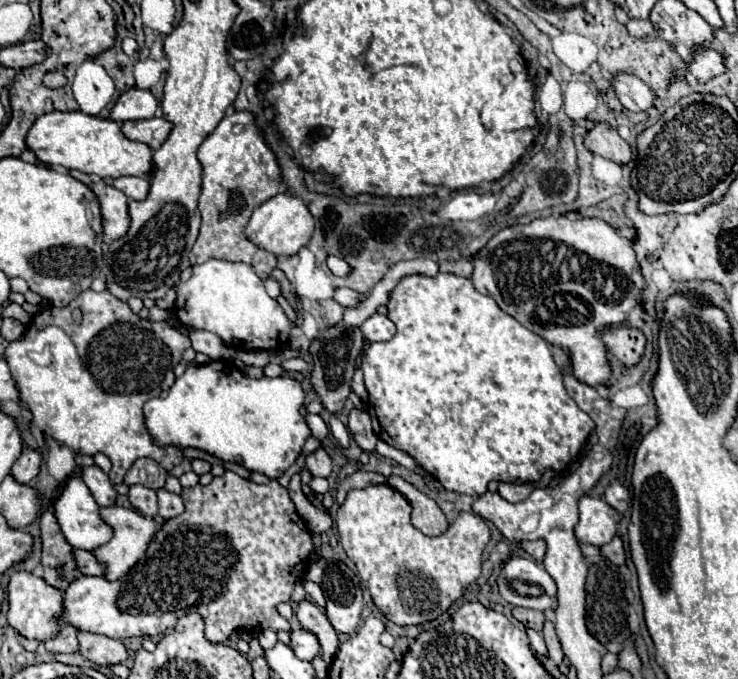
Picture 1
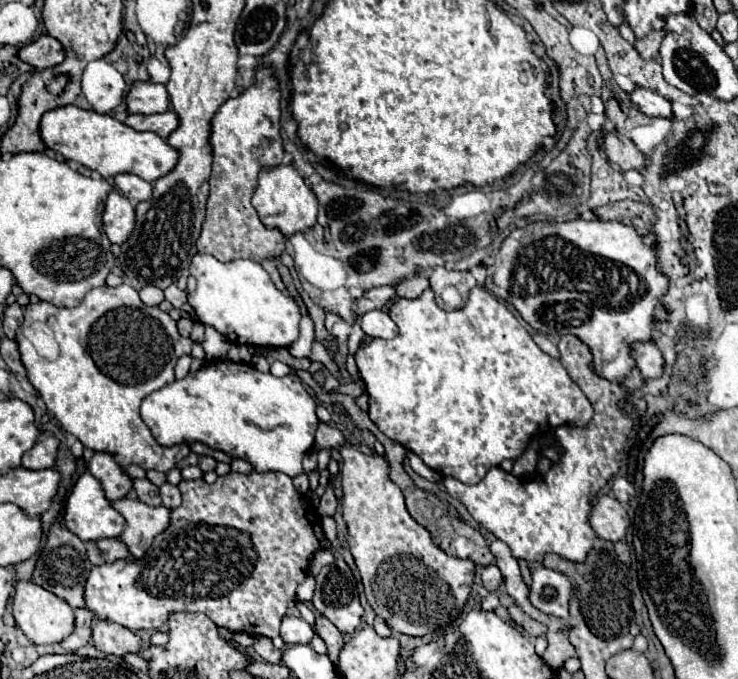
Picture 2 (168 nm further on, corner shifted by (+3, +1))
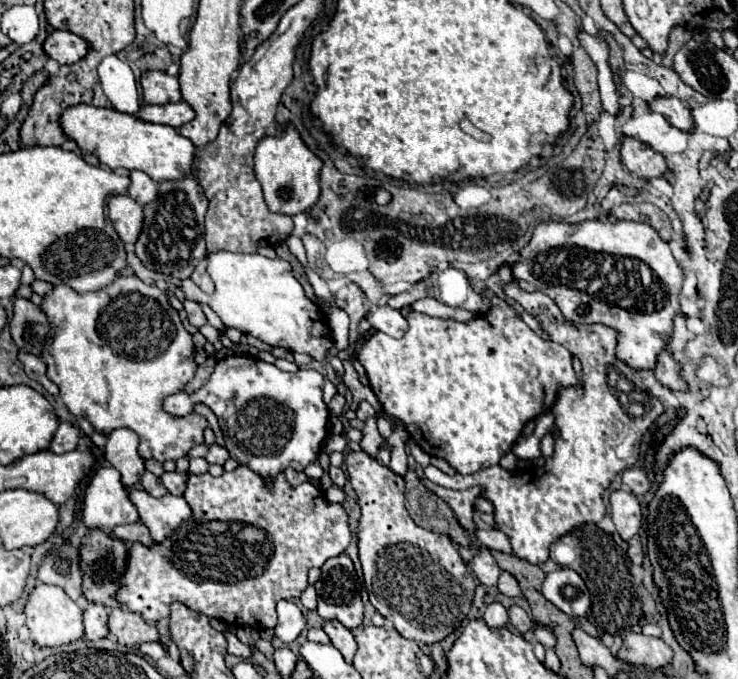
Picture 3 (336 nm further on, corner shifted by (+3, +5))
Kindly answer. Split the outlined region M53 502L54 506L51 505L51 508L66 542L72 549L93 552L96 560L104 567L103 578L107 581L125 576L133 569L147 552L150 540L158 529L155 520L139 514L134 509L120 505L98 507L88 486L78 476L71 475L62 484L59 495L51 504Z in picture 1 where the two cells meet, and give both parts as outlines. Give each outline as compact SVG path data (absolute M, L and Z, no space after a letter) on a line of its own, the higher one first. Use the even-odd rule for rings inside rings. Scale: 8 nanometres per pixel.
M71 475L62 484L59 495L52 500L51 504L53 502L54 506L51 505L53 514L55 514L66 542L72 546L72 549L93 552L112 538L112 529L100 518L100 507L96 504L90 490L88 490L88 486L84 484L81 477Z
M120 505L100 507L100 518L112 529L113 535L106 544L93 550L96 560L104 567L103 578L113 581L125 576L131 571L138 560L144 556L149 548L149 543L158 529L157 523L150 517L136 512L134 509L124 508Z

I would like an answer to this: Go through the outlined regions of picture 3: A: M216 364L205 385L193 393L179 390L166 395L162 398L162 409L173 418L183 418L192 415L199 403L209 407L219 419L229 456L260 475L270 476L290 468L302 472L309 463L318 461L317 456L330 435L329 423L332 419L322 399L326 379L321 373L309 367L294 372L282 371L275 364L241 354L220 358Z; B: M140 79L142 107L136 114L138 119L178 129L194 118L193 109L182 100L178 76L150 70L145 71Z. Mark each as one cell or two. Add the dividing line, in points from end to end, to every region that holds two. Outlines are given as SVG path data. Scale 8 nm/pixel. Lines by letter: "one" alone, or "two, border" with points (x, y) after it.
A: one
B: two, border (182, 100), (167, 104), (142, 104)

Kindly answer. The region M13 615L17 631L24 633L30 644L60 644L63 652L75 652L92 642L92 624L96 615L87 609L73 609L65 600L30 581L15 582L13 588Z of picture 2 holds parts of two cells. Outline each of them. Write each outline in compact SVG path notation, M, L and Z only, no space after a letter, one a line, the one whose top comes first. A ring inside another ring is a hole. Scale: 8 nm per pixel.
M30 581L15 582L13 588L13 615L17 631L24 633L30 644L60 644L75 630L74 609L65 600Z
M87 606L74 610L75 630L60 643L63 652L75 652L92 642L92 624L96 615Z

